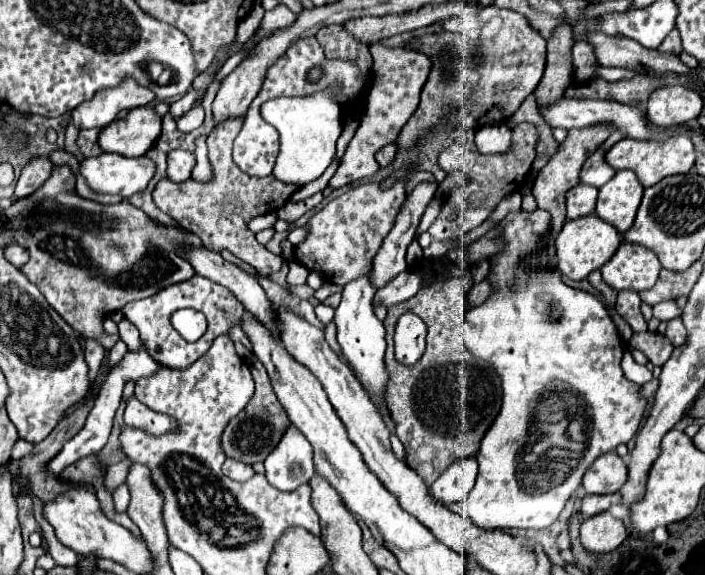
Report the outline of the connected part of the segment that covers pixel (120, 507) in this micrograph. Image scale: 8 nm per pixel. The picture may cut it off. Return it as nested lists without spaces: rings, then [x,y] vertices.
[[[121,485],[121,487],[117,487],[113,491],[113,501],[115,501],[115,511],[123,513],[127,509],[127,505],[129,505],[129,491],[127,491],[125,485]]]

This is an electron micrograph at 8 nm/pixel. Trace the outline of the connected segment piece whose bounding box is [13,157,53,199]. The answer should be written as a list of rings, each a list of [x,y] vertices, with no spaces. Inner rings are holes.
[[[33,157],[23,169],[21,175],[17,179],[17,187],[15,187],[15,199],[21,199],[25,195],[31,195],[33,191],[37,191],[41,187],[41,183],[47,181],[49,173],[53,169],[53,163],[47,157]]]

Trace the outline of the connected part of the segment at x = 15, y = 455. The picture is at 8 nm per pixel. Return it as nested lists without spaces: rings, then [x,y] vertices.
[[[19,439],[15,445],[13,445],[13,453],[11,453],[11,459],[21,459],[33,451],[33,443],[25,441],[25,439]]]

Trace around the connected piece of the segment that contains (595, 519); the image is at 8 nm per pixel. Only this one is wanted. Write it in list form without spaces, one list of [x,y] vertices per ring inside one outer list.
[[[609,511],[593,515],[581,523],[581,543],[591,553],[609,553],[627,537],[625,525]]]

